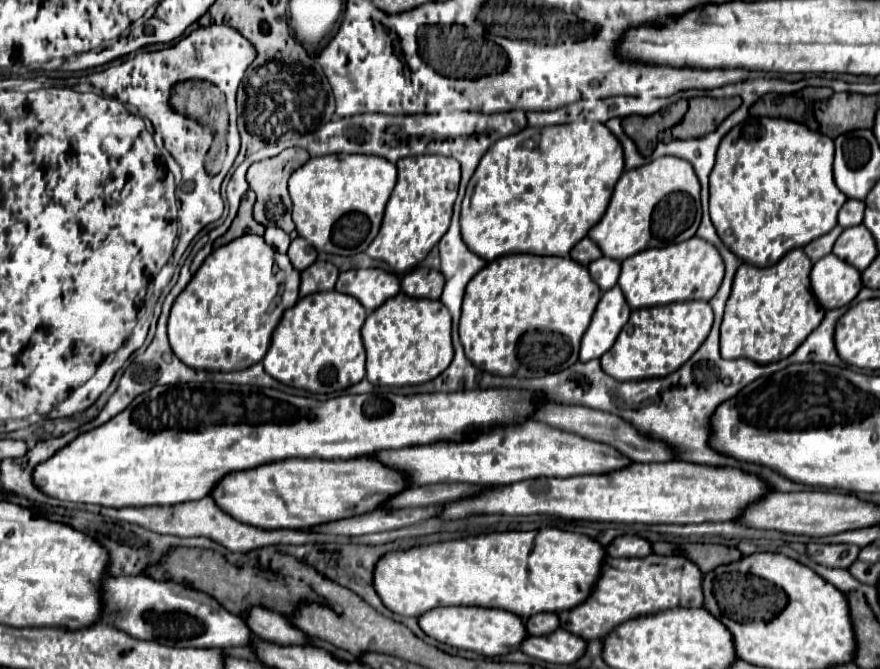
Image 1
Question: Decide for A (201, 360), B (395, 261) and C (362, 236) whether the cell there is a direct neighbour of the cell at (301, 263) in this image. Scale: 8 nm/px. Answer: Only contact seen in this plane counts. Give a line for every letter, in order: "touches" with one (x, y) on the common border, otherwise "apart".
A: touches (291, 263)
B: apart
C: touches (309, 242)

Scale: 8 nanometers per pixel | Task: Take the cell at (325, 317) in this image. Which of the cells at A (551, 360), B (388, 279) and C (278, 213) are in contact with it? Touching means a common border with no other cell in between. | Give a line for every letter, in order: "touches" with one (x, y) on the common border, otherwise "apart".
A: apart
B: touches (352, 297)
C: apart

